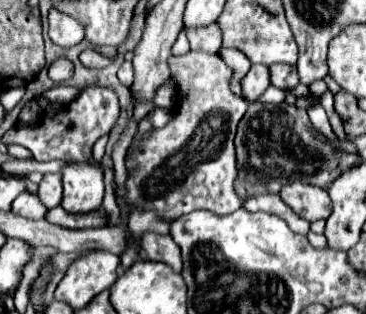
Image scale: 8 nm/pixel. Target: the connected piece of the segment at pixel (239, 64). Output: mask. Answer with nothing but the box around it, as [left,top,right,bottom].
[220,48,251,98]

